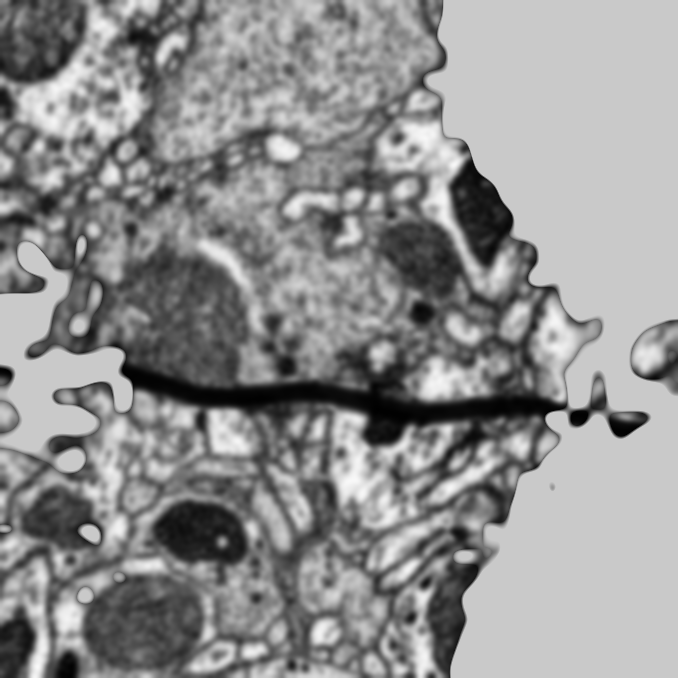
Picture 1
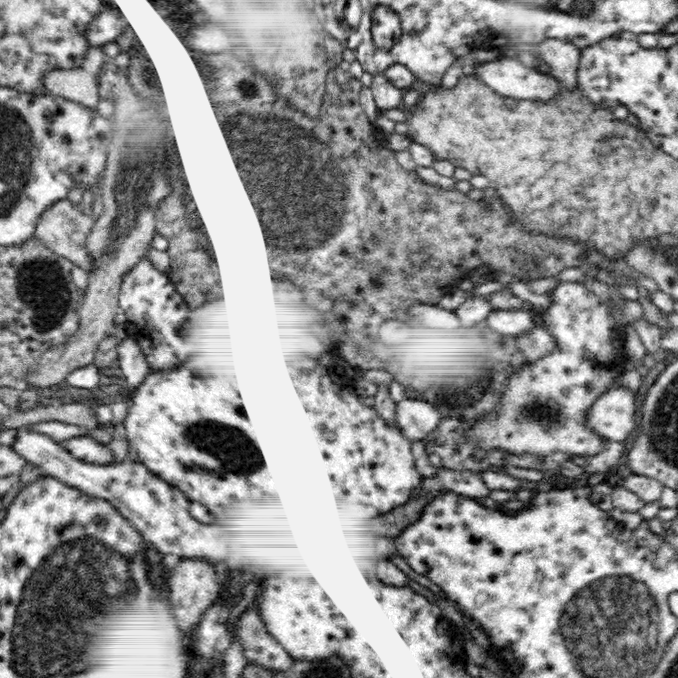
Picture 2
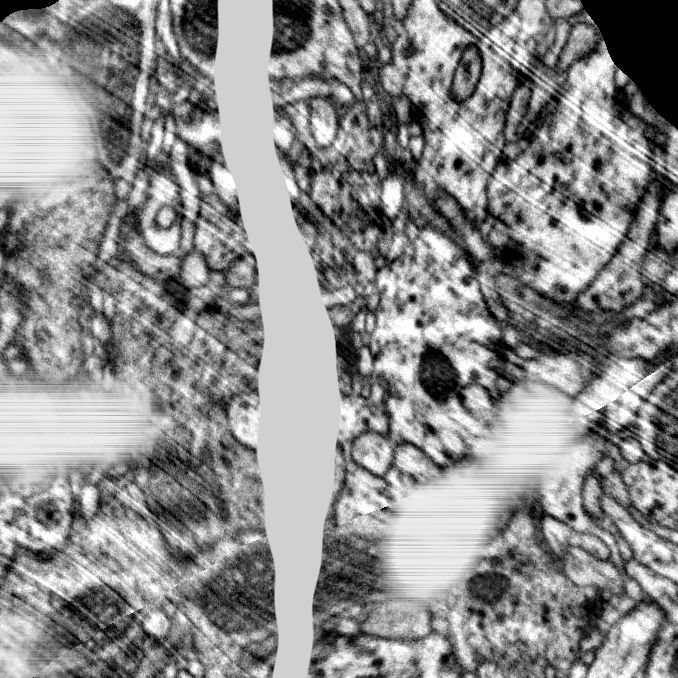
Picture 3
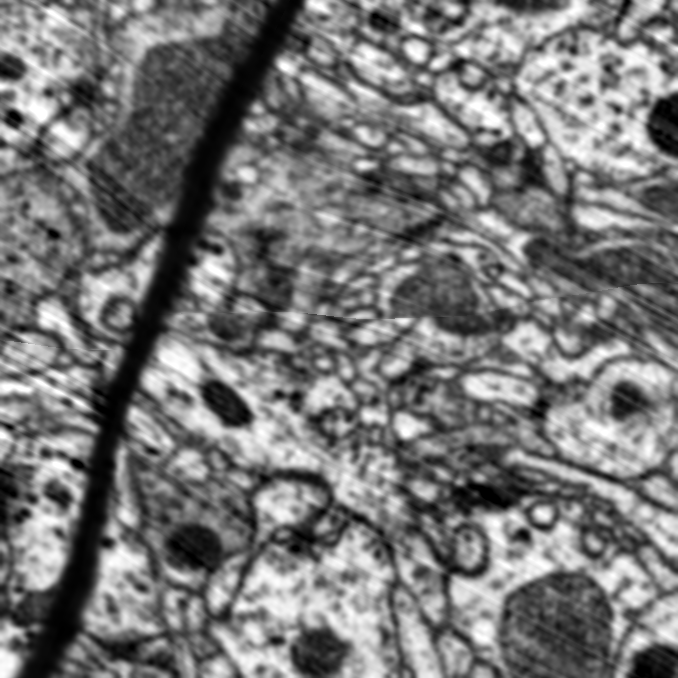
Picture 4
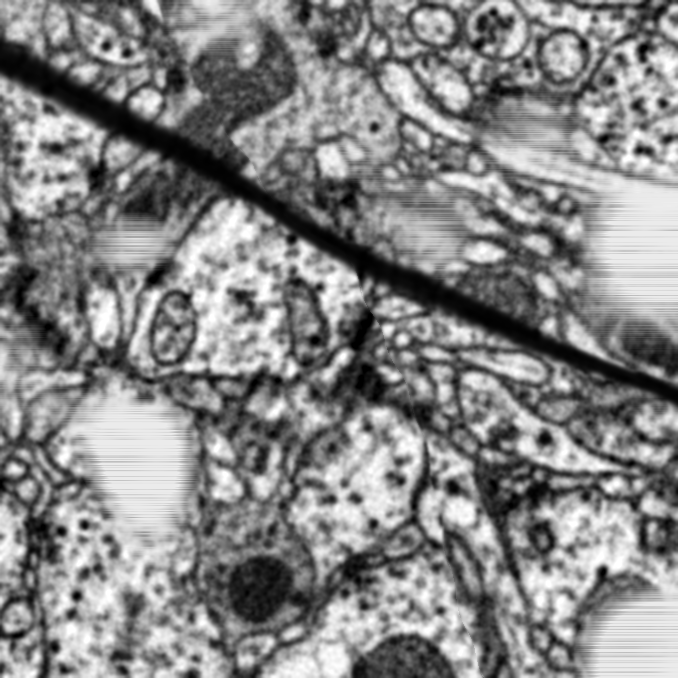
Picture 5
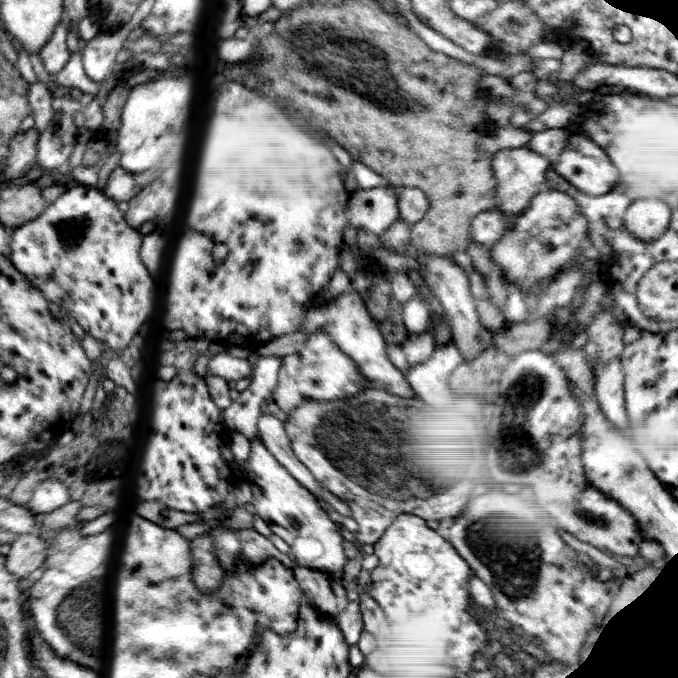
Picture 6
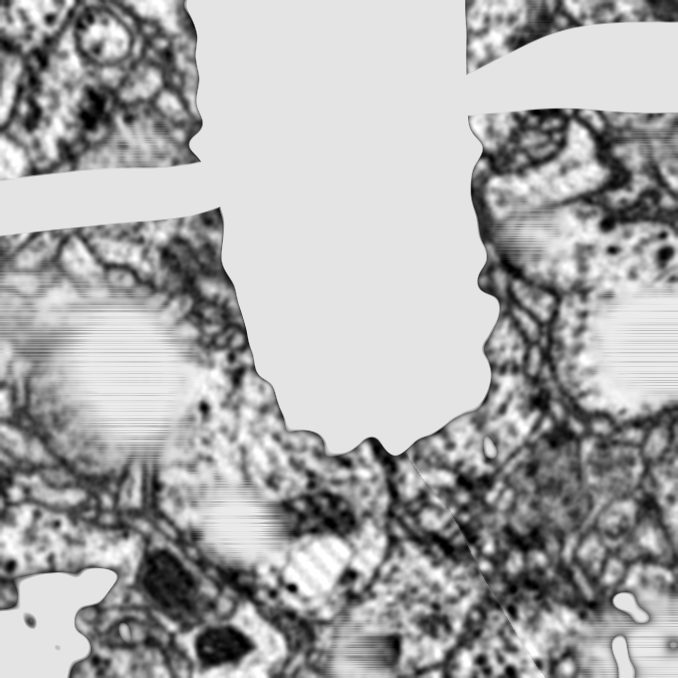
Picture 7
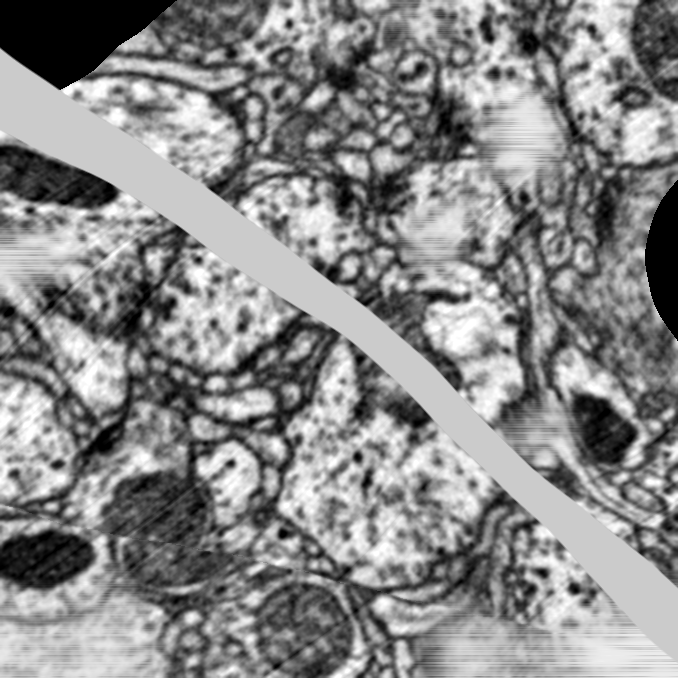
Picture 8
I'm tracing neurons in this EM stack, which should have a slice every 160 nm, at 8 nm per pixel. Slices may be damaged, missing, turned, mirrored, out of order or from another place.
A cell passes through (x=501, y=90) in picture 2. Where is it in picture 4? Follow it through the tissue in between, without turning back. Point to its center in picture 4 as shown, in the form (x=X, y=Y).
(x=524, y=121)

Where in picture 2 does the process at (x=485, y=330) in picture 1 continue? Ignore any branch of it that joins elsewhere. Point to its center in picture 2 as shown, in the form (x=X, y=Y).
(x=415, y=419)

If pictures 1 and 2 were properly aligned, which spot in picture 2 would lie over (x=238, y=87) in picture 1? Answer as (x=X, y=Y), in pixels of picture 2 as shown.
(x=506, y=143)

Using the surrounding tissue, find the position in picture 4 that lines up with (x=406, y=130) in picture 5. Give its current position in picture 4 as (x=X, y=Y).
(x=346, y=114)

